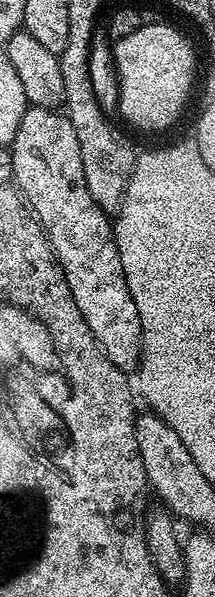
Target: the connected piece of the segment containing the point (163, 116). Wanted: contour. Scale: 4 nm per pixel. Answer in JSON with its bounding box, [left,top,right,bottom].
[114,21,196,131]

